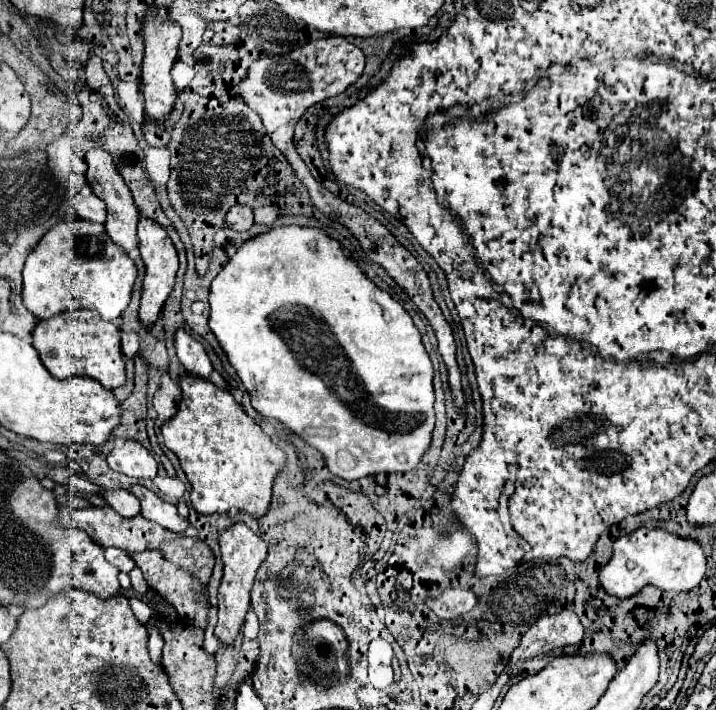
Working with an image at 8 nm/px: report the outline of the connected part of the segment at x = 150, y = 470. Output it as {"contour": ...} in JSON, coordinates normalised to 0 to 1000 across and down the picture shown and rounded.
{"contour":[[[175,621],[169,630],[161,630],[152,638],[149,652],[158,663],[189,675],[216,675],[219,669],[219,649],[189,621]]]}

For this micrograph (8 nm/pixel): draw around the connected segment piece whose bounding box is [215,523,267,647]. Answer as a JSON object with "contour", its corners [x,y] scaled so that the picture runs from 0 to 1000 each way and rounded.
{"contour":[[[328,737],[306,756],[306,768],[309,768],[309,782],[311,782],[311,793],[314,793],[314,807],[311,807],[311,815],[306,824],[306,852],[303,852],[306,872],[303,872],[303,883],[300,883],[300,897],[306,900],[309,911],[320,911],[320,908],[325,908],[325,903],[342,875],[342,866],[348,861],[351,830],[356,821],[359,801],[373,787],[373,765],[362,754],[356,754],[342,737]]]}

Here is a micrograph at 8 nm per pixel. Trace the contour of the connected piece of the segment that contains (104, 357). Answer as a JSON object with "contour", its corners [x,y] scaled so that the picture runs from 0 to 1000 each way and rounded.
{"contour":[[[88,438],[71,449],[54,452],[46,463],[46,489],[54,494],[54,503],[68,525],[80,534],[124,528],[149,548],[161,548],[175,539],[175,511],[166,486],[166,463],[161,455],[144,452],[133,438]]]}

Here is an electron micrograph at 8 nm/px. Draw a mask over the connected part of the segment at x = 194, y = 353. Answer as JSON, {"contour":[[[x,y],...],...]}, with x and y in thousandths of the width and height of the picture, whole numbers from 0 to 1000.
{"contour":[[[256,463],[247,466],[247,472],[244,472],[244,489],[247,489],[250,508],[256,511],[256,517],[267,528],[281,531],[281,534],[292,534],[292,528],[297,523],[295,508],[289,503],[284,486],[278,480],[272,480],[264,466],[256,466]]]}

